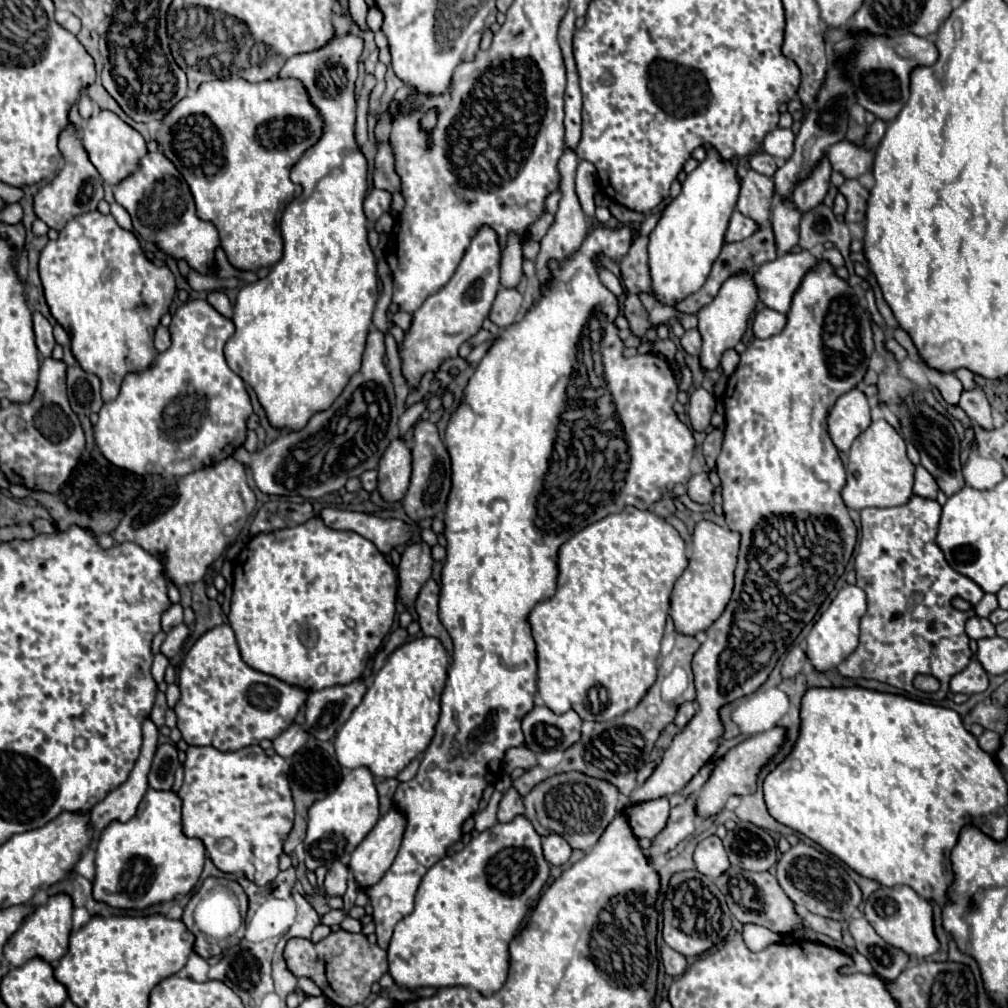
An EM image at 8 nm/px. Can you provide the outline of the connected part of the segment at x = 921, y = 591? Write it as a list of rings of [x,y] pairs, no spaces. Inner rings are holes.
[[[912,495],[912,499],[902,507],[888,507],[888,509],[862,509],[862,539],[858,557],[854,561],[854,571],[858,579],[858,587],[866,591],[868,609],[864,617],[860,619],[860,645],[858,649],[842,663],[838,665],[838,671],[846,677],[854,679],[876,679],[884,681],[896,689],[906,691],[912,697],[918,697],[922,701],[942,701],[948,693],[948,683],[958,671],[962,671],[970,659],[972,651],[968,647],[970,639],[964,631],[966,619],[970,619],[970,611],[958,611],[952,607],[954,597],[962,597],[968,603],[976,605],[984,591],[972,581],[966,579],[966,575],[954,571],[940,547],[936,545],[936,533],[938,533],[938,519],[940,519],[940,505],[938,501],[922,499],[918,495]],[[916,675],[934,675],[940,681],[940,691],[936,693],[922,693],[914,687]]]

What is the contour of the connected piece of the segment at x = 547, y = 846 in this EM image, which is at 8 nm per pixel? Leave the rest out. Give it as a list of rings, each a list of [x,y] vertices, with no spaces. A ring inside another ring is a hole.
[[[560,835],[542,837],[542,849],[544,849],[544,859],[554,867],[566,865],[572,855],[572,847]]]

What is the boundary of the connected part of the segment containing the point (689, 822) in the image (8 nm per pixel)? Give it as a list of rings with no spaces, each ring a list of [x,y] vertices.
[[[692,793],[692,795],[686,797],[682,811],[680,811],[680,805],[670,811],[668,825],[654,839],[654,845],[648,849],[648,857],[652,861],[654,861],[654,857],[658,853],[666,853],[666,851],[674,849],[680,841],[684,841],[686,837],[690,837],[694,833],[696,821],[698,821],[698,815],[694,815],[694,799],[696,799],[696,793]]]

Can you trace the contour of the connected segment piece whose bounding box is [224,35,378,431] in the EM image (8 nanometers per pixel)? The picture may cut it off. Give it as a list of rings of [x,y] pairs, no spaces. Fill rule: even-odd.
[[[336,35],[330,45],[318,51],[290,57],[280,71],[280,77],[296,77],[304,83],[312,103],[324,117],[324,135],[292,167],[290,179],[300,183],[304,191],[282,213],[280,231],[284,255],[272,267],[268,277],[240,289],[232,317],[236,331],[224,347],[228,367],[254,389],[270,425],[280,431],[290,431],[290,427],[306,427],[314,411],[326,411],[326,407],[330,407],[330,403],[342,395],[342,387],[350,383],[352,375],[362,365],[366,335],[372,329],[372,311],[378,299],[376,259],[368,245],[366,217],[362,211],[368,165],[354,141],[354,81],[358,77],[360,53],[360,37]]]

